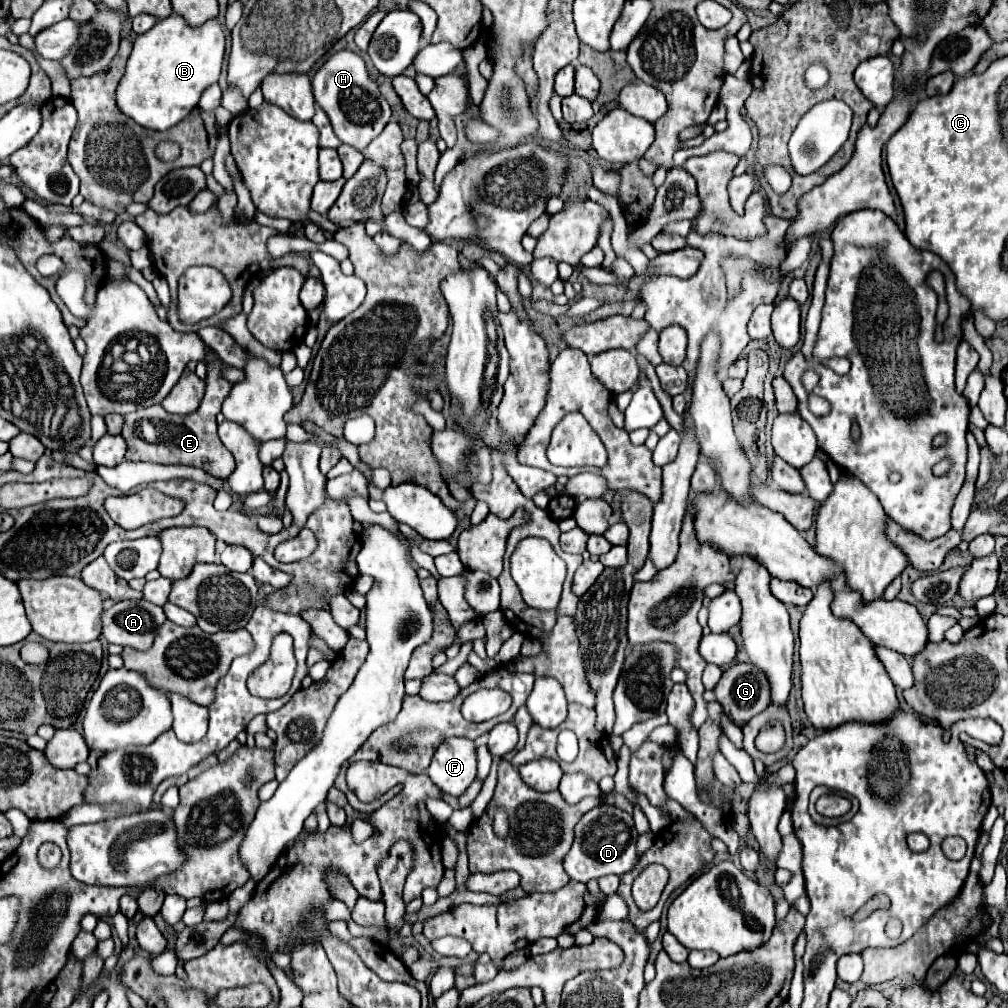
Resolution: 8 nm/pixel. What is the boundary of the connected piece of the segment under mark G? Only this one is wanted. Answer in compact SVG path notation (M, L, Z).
M733 664L727 668L713 692L727 718L737 726L745 726L769 706L769 682L751 664Z

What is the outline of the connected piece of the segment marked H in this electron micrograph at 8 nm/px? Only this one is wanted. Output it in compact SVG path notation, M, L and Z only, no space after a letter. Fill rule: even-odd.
M341 50L337 54L333 54L317 70L311 86L313 86L315 102L327 112L337 138L343 144L357 148L359 152L363 152L367 148L367 144L377 134L381 134L381 130L391 120L391 108L389 108L387 100L379 94L377 84L369 78L365 62L359 54L353 54L349 50Z

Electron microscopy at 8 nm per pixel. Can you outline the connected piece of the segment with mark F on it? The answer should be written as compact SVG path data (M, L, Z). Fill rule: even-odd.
M447 738L437 748L427 776L441 792L461 796L477 776L475 742L467 738Z

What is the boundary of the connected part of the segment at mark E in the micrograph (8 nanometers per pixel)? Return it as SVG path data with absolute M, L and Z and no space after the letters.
M217 364L207 366L207 380L205 382L207 382L207 388L205 388L205 396L201 400L201 406L191 414L185 414L185 416L169 414L159 404L127 414L125 424L123 424L123 432L121 432L121 436L127 442L125 458L155 462L155 464L195 466L215 478L221 478L221 480L227 478L233 472L233 456L227 452L227 448L223 446L223 442L217 436L215 416L221 412L221 404L233 384L229 384L227 380L221 378Z

